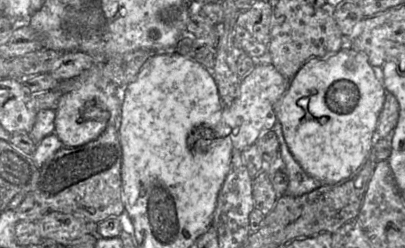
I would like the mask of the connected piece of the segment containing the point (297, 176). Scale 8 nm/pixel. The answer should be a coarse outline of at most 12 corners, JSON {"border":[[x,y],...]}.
{"border":[[281,124],[272,130],[289,179],[286,194],[301,196],[322,186],[294,159],[284,139]]}

